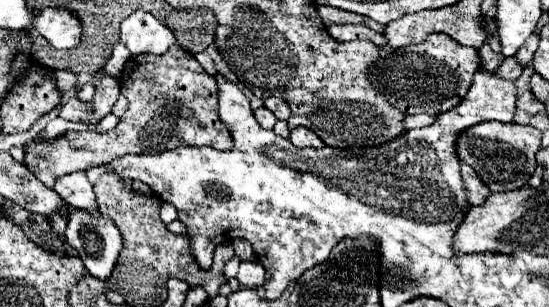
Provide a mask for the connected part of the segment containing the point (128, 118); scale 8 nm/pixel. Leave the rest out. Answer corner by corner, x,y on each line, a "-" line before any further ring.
172,45
164,55
130,57
120,85
130,105
112,131
102,135
70,131
52,143
40,143
28,149
24,165
46,187
54,187
54,181
66,173
84,171
126,153
162,153
180,145
210,145
220,151
232,149
232,135
218,117
218,83
182,47

